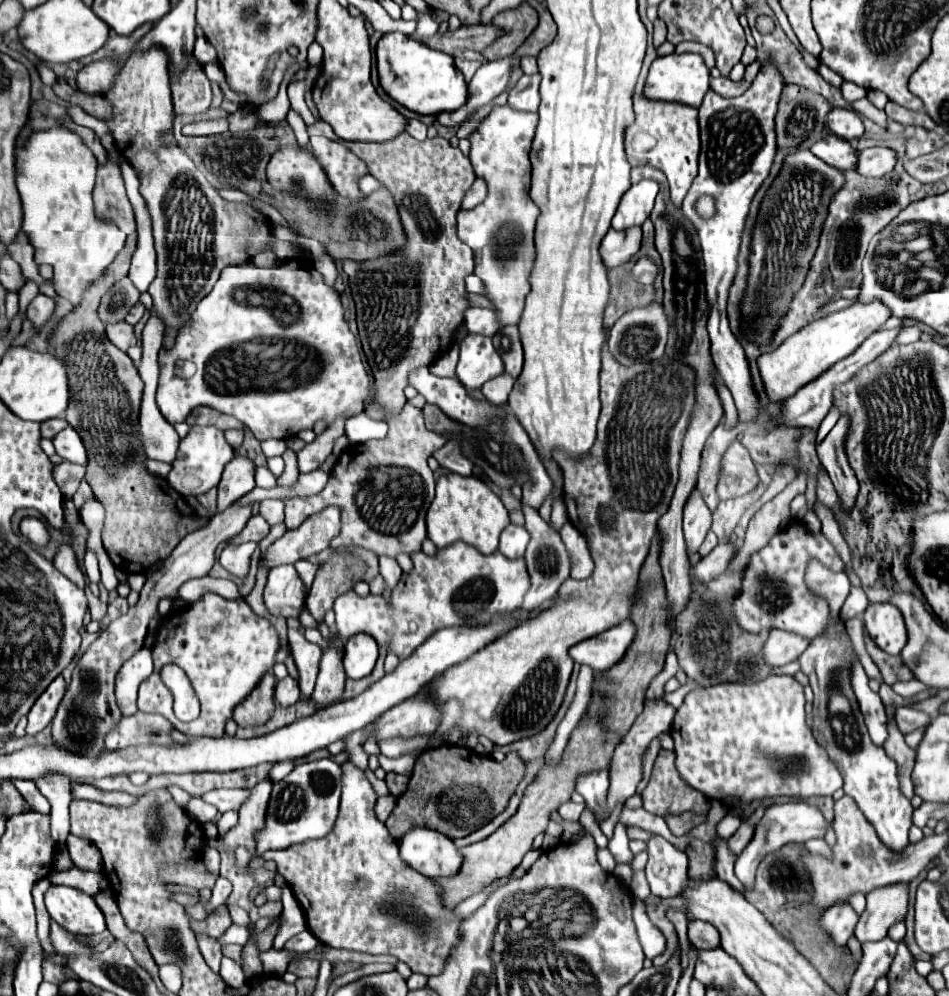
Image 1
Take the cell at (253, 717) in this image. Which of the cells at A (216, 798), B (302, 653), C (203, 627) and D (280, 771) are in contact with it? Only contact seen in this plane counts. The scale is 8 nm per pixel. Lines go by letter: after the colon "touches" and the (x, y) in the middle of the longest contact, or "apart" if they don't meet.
A: apart
B: apart
C: touches (249, 693)
D: apart

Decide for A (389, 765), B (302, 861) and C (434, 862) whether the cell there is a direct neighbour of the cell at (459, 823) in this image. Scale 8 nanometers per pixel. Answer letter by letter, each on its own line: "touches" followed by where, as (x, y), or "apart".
A: touches (414, 763)
B: touches (390, 832)
C: touches (428, 827)

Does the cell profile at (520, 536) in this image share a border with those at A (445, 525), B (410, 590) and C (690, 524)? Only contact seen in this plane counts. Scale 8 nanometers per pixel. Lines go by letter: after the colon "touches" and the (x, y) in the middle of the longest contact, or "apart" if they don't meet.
A: touches (500, 534)
B: touches (509, 557)
C: apart

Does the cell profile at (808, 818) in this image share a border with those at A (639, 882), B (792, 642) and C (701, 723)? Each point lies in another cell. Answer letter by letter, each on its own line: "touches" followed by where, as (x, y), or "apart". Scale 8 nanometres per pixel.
A: apart
B: apart
C: touches (795, 799)

